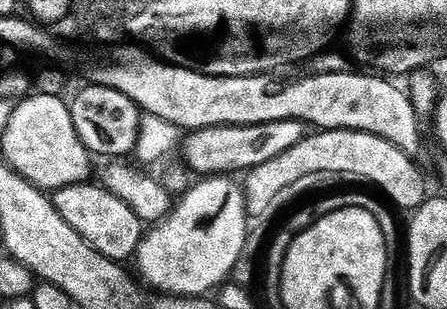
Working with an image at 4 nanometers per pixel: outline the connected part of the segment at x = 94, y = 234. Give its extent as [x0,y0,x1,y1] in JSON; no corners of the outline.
[54,183,146,263]

